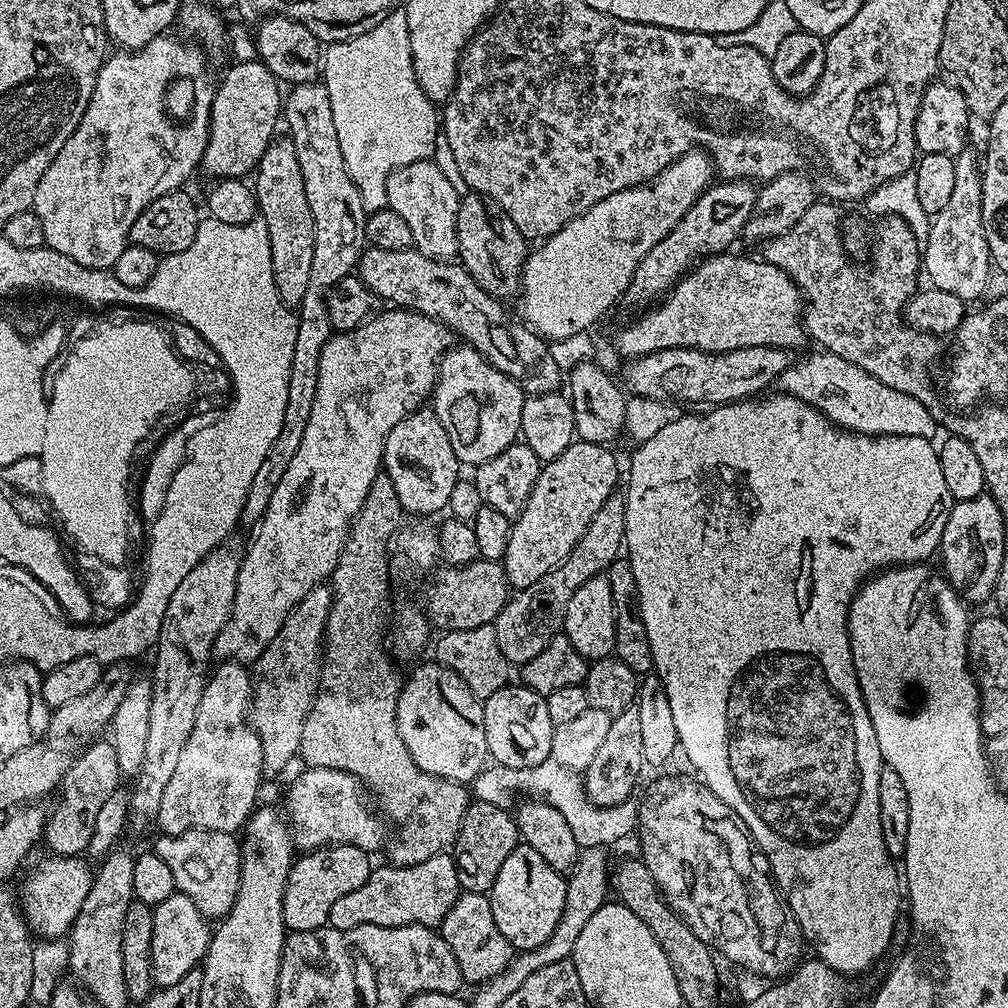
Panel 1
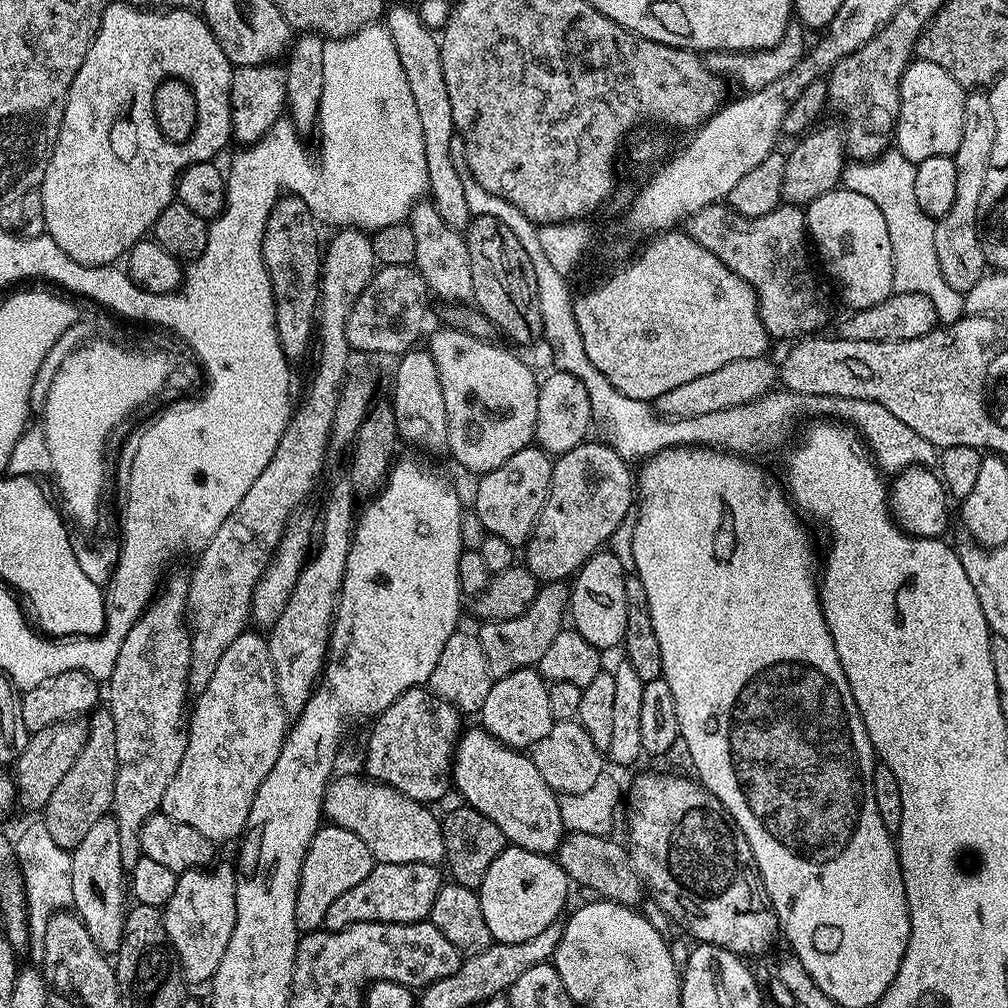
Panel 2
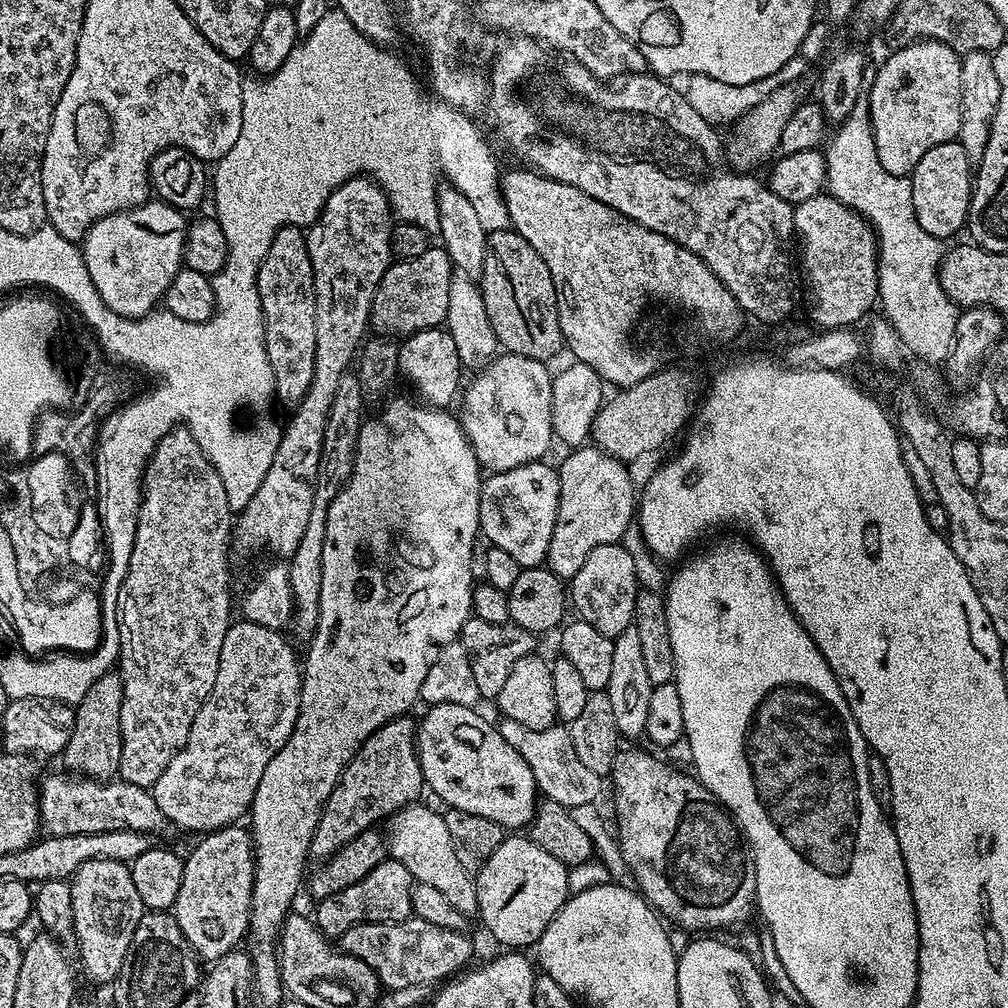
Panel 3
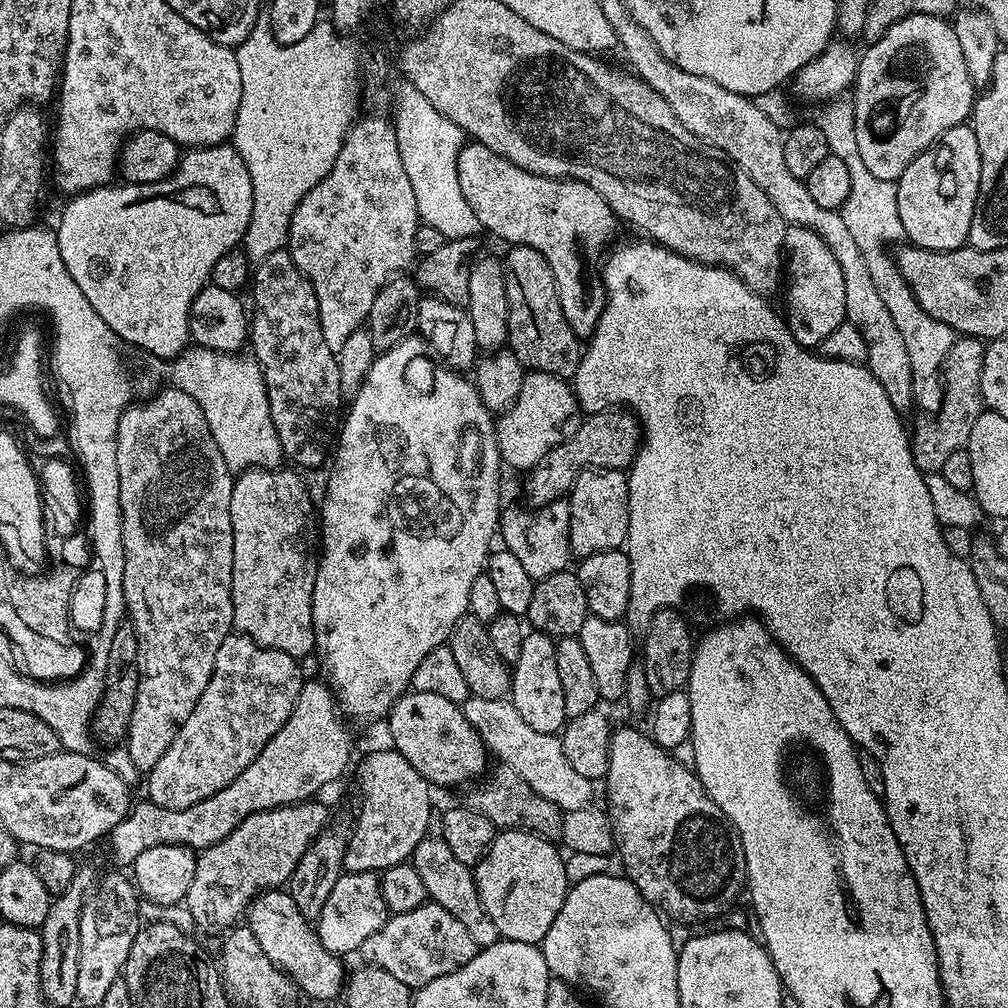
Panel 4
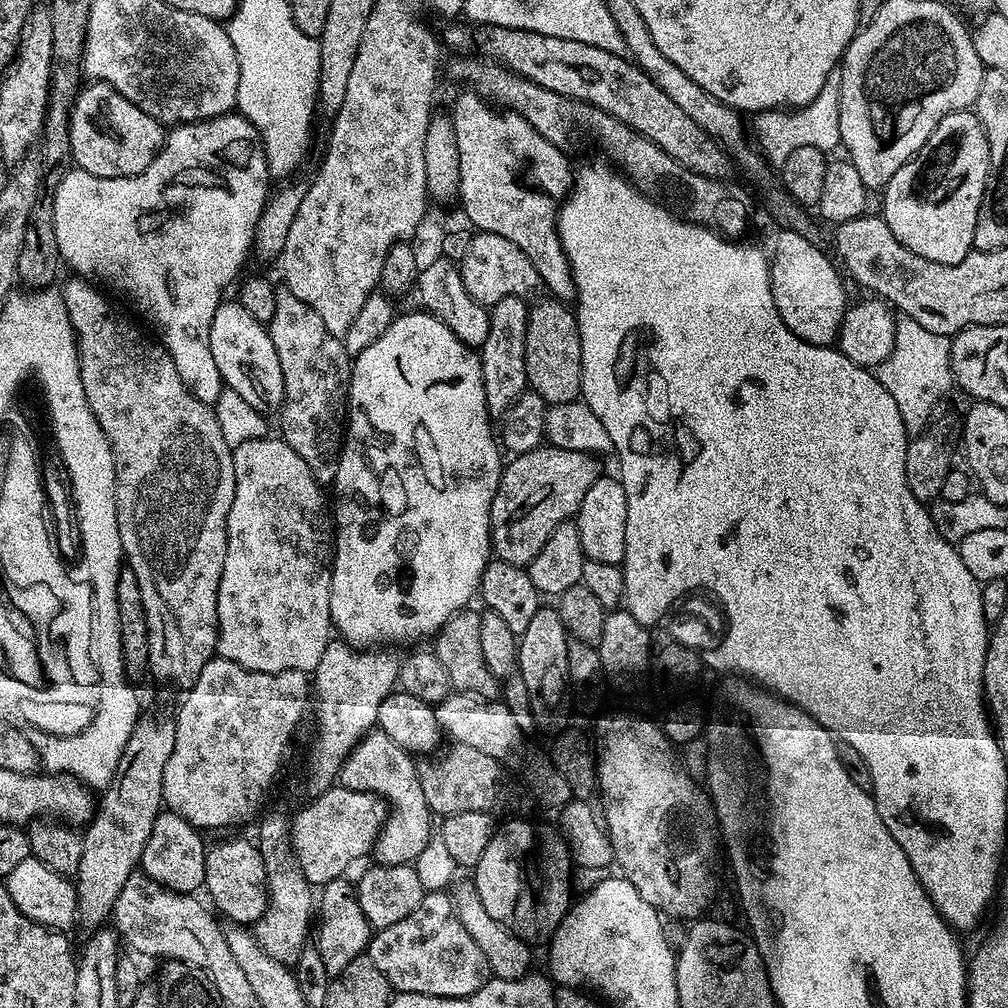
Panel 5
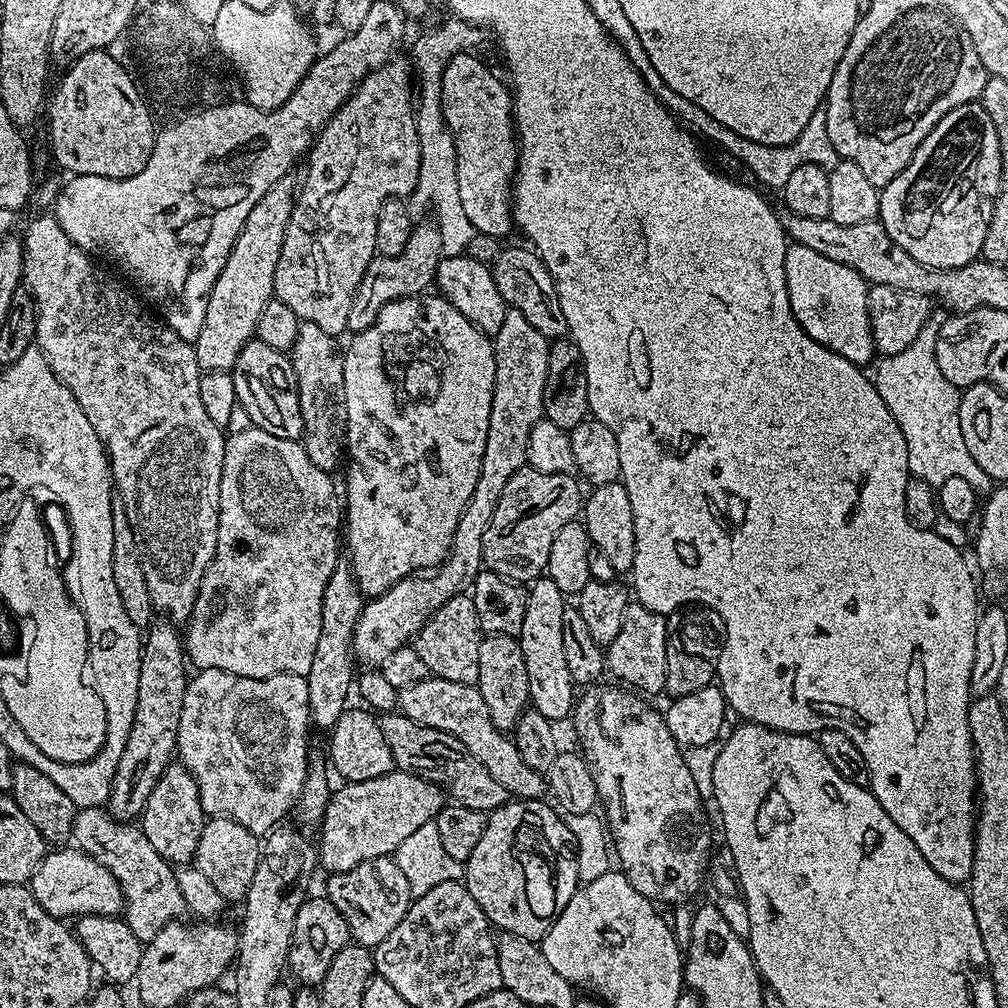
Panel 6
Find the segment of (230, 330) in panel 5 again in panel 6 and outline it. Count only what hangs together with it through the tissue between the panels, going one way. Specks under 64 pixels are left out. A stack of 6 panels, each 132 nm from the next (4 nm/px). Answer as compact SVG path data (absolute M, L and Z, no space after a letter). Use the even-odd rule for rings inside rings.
M253 338L242 348L242 354L234 362L230 375L236 399L246 414L250 414L255 427L266 430L266 434L274 434L274 438L300 440L303 437L302 406L298 402L292 362L285 353L273 350L271 346L266 346L266 342Z

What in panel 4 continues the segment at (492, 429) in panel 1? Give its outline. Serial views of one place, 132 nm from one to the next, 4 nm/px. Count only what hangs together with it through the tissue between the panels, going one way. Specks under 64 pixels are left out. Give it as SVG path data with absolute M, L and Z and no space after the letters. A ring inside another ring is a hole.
M529 371L522 382L522 390L518 390L518 398L514 406L499 413L495 421L496 445L500 448L500 458L505 465L512 468L530 470L552 448L557 448L566 442L580 428L582 405L574 391L573 385L567 379L555 376L549 372Z

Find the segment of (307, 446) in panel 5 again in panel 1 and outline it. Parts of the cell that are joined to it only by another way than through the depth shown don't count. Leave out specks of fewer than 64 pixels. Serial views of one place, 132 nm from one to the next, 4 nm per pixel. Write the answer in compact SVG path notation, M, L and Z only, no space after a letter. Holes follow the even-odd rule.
M273 139L272 145L256 163L254 173L254 195L259 219L264 221L266 233L266 256L272 261L274 282L282 302L289 308L299 309L302 298L306 298L306 286L310 286L310 266L314 262L314 218L310 215L310 202L306 202L306 186L302 183L302 166L298 166L298 154L294 154L291 139Z

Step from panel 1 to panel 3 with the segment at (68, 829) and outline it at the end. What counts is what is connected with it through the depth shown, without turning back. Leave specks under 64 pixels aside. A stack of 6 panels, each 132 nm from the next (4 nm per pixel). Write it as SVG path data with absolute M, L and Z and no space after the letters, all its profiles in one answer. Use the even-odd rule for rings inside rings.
M113 670L102 674L90 690L75 705L76 717L74 718L74 734L70 734L70 742L66 742L62 759L65 769L81 776L89 776L91 780L109 781L119 773L120 759L122 758L122 678L119 671Z

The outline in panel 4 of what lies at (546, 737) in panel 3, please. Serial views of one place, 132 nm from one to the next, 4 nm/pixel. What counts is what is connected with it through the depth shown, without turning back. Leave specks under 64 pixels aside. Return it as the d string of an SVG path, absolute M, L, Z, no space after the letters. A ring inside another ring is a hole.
M469 695L468 701L462 707L465 718L480 735L485 749L489 753L493 752L503 767L514 770L518 778L527 782L530 790L542 794L546 802L554 802L561 813L582 810L593 803L594 781L578 774L578 770L570 766L563 739L559 735L542 734L531 726L526 726L526 722L522 722L522 714L514 710L511 699L491 700Z

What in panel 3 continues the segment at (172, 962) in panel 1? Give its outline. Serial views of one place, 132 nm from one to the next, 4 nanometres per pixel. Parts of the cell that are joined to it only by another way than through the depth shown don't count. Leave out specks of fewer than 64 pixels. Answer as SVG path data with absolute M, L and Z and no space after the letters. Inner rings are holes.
M229 826L218 828L199 837L196 849L184 860L182 870L182 886L178 889L178 898L170 911L176 917L178 926L195 950L201 961L211 962L222 958L222 954L233 951L236 944L248 934L248 919L252 913L252 887L254 886L254 870L256 857L252 847L252 837L247 827Z

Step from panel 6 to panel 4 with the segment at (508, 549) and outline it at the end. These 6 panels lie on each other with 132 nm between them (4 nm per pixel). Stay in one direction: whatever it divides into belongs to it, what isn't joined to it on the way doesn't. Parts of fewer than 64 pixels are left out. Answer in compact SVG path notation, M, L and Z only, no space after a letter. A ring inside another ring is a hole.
M609 410L585 415L576 433L557 448L550 449L527 473L531 503L543 506L567 497L572 491L573 482L585 468L627 469L635 461L641 443L642 424L631 411Z

